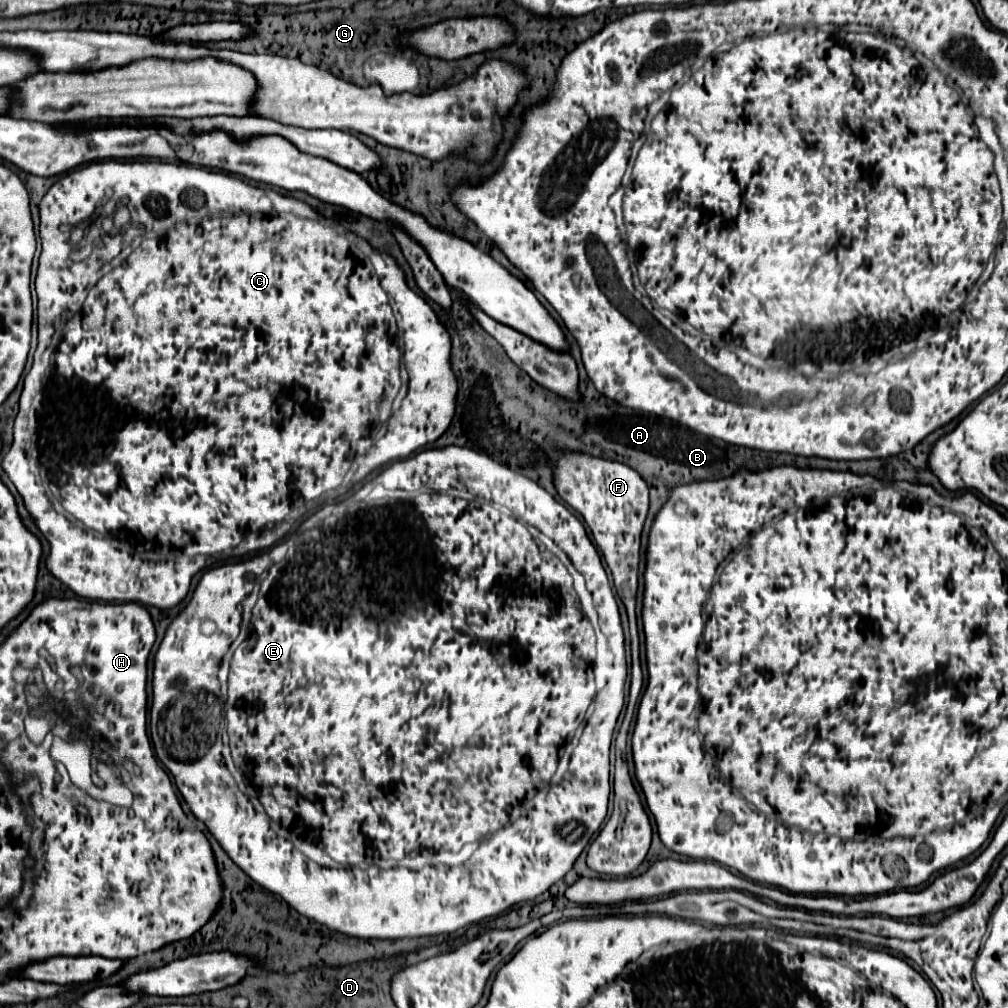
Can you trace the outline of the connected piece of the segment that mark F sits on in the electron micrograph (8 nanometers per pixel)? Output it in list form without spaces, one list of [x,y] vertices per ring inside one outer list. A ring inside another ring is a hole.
[[[562,455],[554,467],[554,485],[558,495],[584,517],[590,527],[596,545],[600,547],[614,579],[614,587],[628,611],[630,635],[632,635],[632,672],[629,689],[628,713],[622,731],[616,739],[618,751],[626,749],[630,723],[636,715],[636,707],[642,693],[642,667],[640,667],[640,643],[636,625],[636,593],[638,593],[638,567],[640,567],[640,537],[644,521],[648,515],[648,485],[646,481],[628,465],[606,459],[588,459],[588,455]]]

